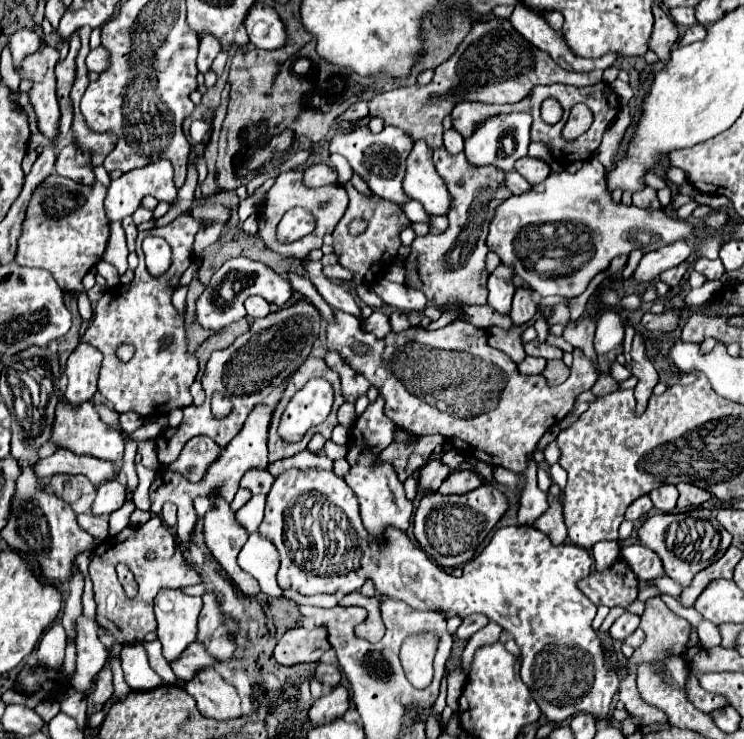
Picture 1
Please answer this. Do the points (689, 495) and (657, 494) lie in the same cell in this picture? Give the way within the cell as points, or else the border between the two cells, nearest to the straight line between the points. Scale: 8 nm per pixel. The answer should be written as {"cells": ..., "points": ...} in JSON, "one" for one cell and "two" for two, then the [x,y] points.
{"cells":"two","points":[[676,486],[677,490],[679,491],[679,499],[677,502],[676,511]]}

